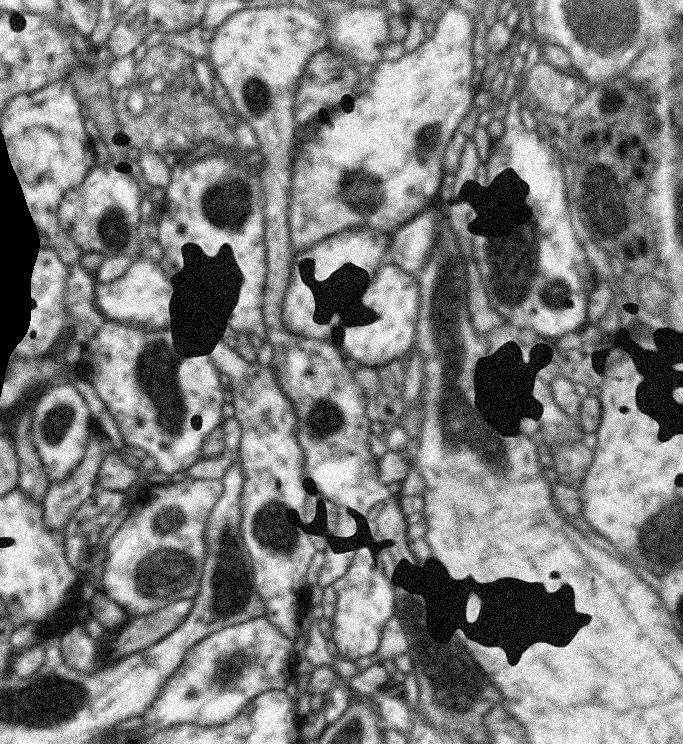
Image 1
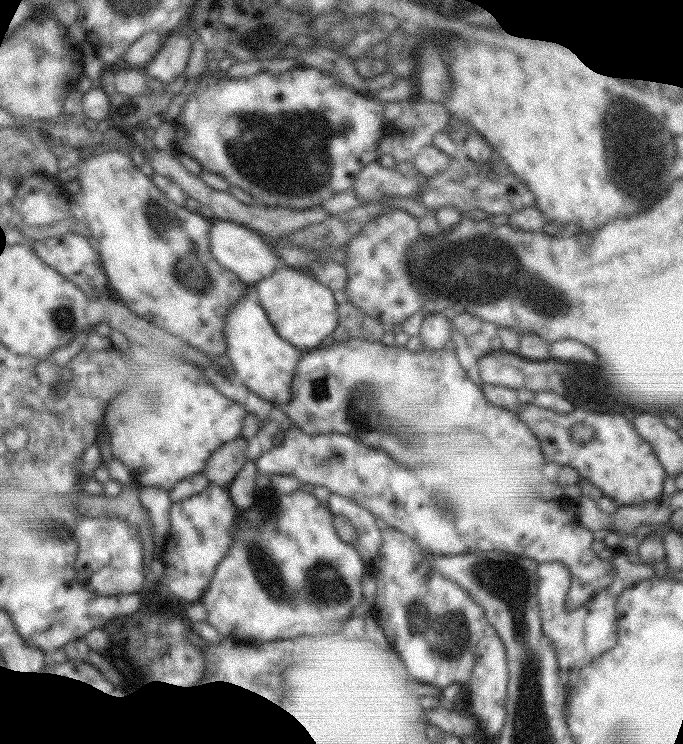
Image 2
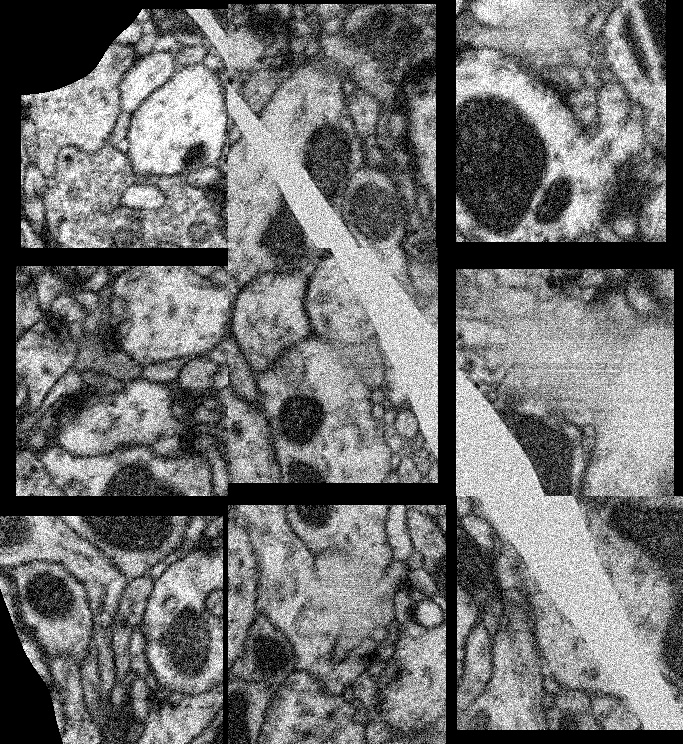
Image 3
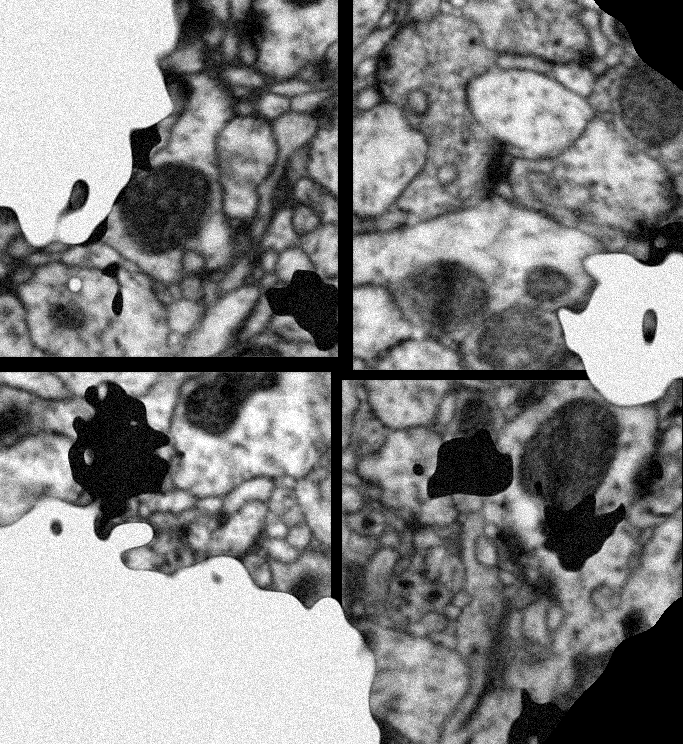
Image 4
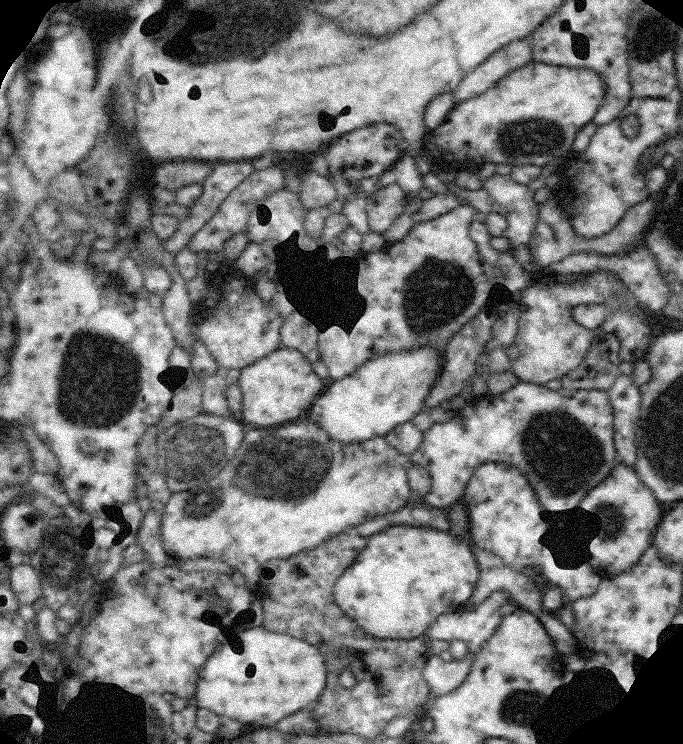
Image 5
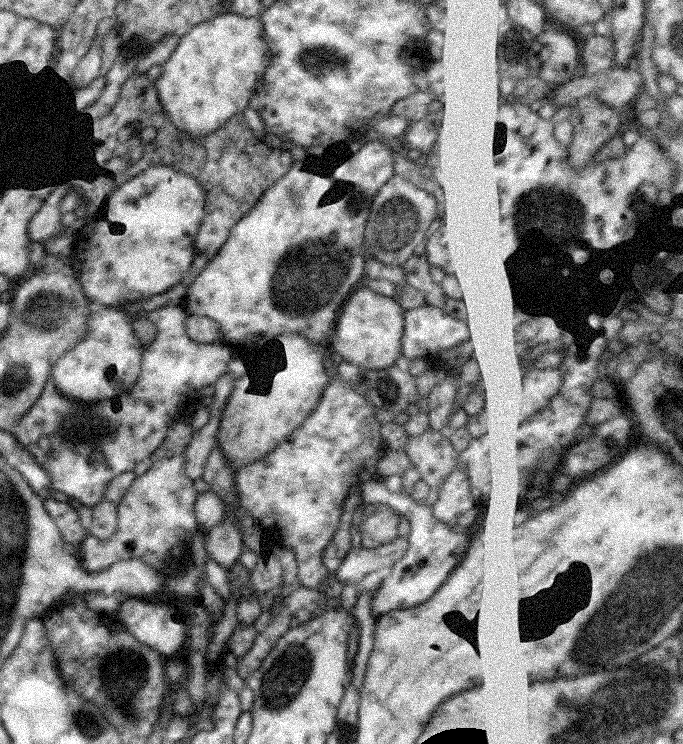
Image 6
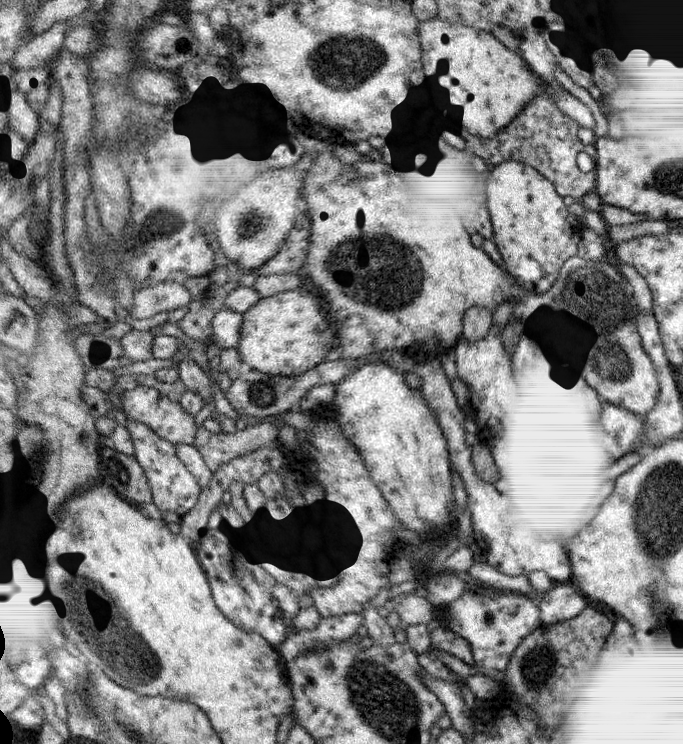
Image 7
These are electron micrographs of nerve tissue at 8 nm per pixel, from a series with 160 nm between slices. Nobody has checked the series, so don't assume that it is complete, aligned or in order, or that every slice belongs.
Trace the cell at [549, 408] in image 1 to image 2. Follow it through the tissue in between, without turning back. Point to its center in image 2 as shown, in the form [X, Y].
[376, 182]

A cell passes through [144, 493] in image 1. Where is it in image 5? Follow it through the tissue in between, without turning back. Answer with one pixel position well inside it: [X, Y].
[549, 341]

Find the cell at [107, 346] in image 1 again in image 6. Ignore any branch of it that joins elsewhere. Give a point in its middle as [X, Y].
[61, 435]

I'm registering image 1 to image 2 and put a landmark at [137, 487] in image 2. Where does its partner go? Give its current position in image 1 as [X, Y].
[152, 224]

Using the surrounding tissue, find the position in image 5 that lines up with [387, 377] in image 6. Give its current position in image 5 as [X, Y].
[298, 336]

